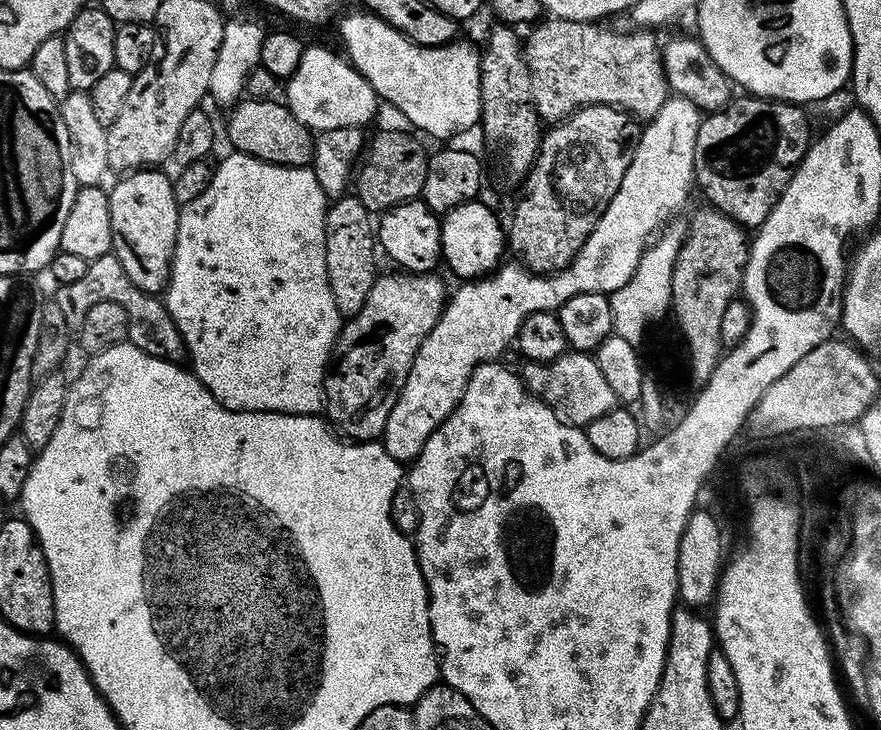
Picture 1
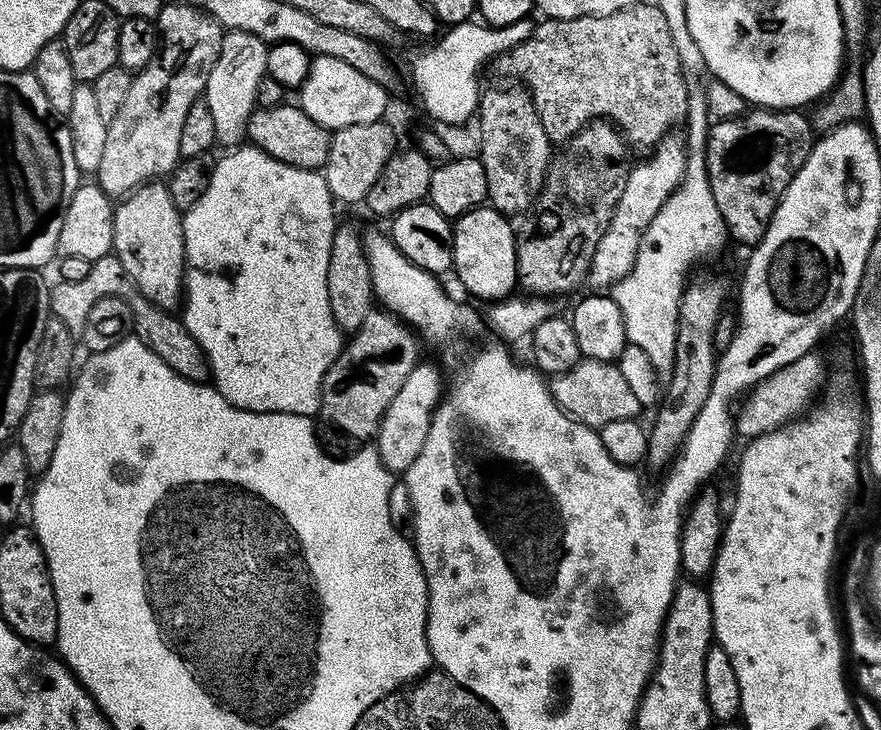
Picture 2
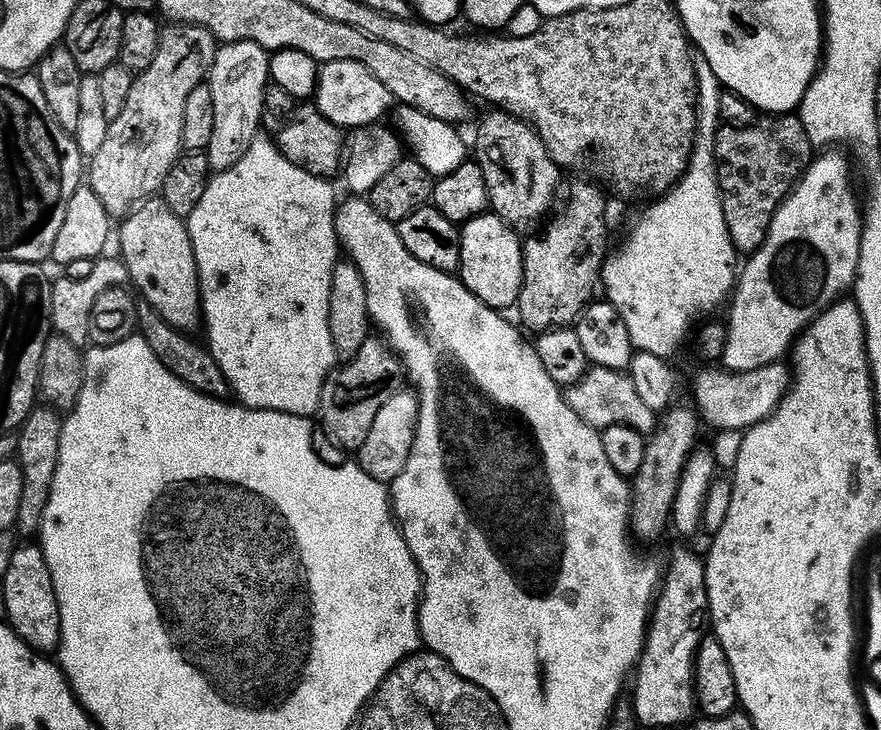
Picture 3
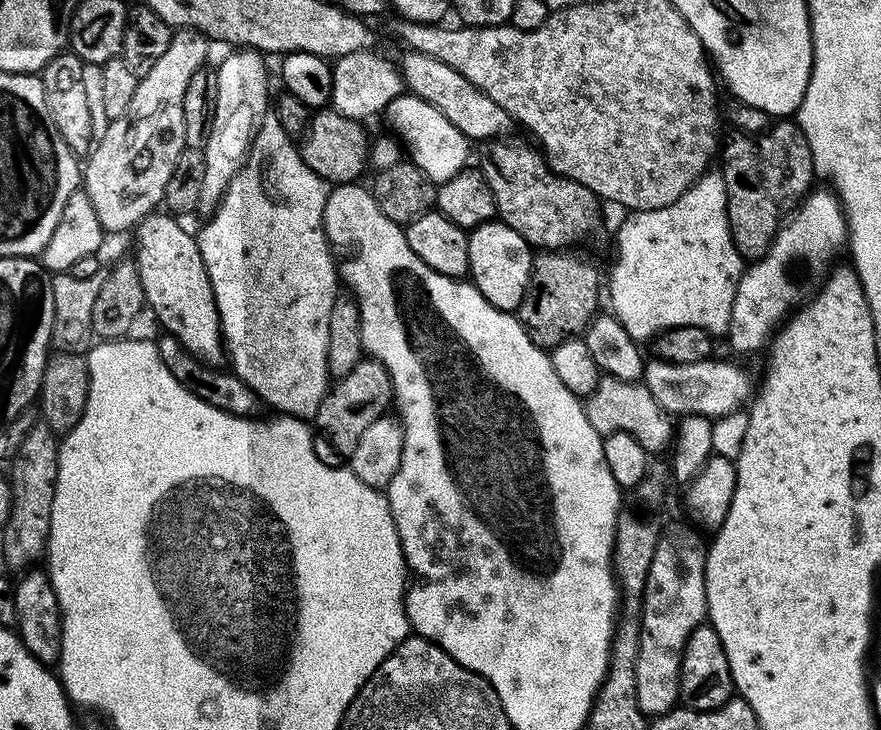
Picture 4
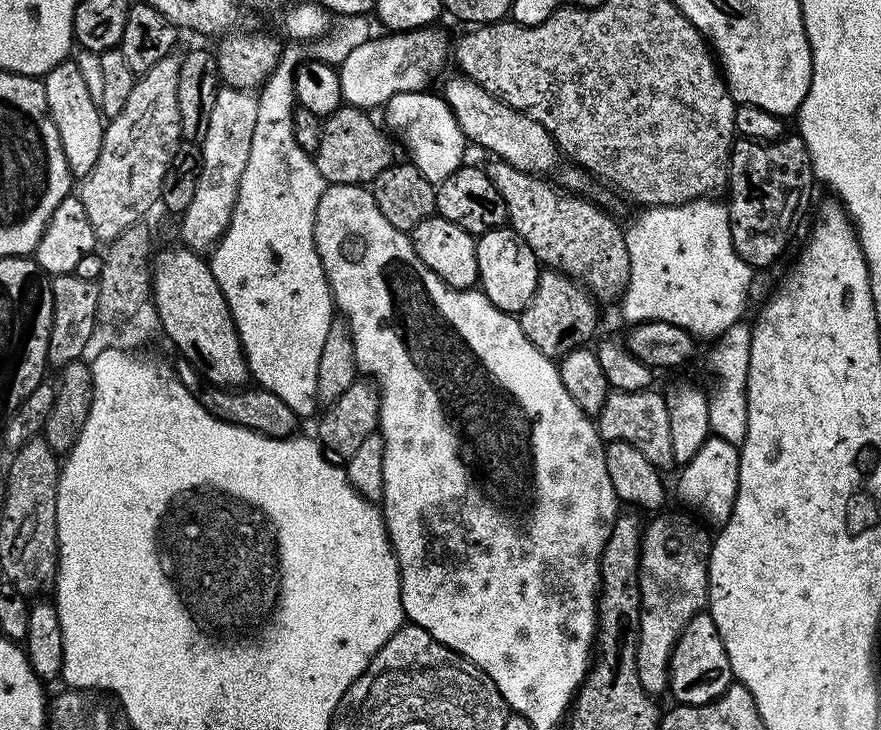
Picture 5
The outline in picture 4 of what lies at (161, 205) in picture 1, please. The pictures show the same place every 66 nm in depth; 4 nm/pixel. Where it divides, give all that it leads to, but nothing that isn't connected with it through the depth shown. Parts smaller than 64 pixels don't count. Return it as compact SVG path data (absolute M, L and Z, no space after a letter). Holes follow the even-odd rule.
M153 211L134 229L136 256L134 263L142 282L144 303L156 315L163 331L183 346L198 362L219 369L225 363L224 336L220 333L220 315L214 302L210 275L203 264L197 237L179 224L175 215Z

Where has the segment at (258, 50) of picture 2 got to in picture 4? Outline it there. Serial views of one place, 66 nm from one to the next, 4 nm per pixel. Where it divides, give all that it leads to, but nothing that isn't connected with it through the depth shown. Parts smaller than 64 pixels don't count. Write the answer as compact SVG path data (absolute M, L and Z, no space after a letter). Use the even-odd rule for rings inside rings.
M255 50L229 52L232 53L221 62L220 68L215 69L214 114L202 149L206 162L206 175L202 177L199 211L204 214L215 211L236 172L240 171L248 161L252 140L256 137L256 129L260 127L260 119L270 111L268 68L264 65L265 57Z

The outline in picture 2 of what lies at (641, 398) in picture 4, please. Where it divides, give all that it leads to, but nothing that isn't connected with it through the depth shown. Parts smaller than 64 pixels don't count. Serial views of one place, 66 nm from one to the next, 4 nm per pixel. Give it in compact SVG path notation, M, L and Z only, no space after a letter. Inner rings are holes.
M582 358L570 370L551 377L550 387L554 402L568 415L574 417L587 428L599 430L606 422L637 419L642 412L638 398L634 398L626 378L622 378L620 368L606 360Z

